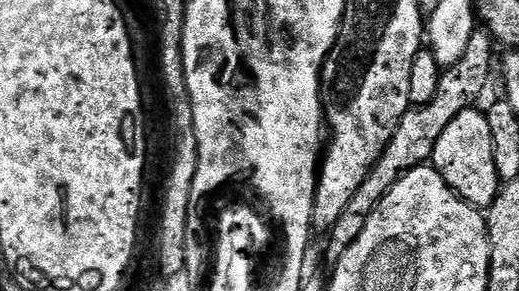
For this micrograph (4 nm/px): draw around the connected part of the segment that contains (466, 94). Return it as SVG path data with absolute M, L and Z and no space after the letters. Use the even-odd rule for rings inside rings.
M477 28L470 36L470 44L466 44L466 52L462 52L458 64L450 64L441 69L438 90L434 92L434 98L425 106L412 106L404 113L398 128L394 128L394 136L390 136L390 144L386 144L370 176L362 180L362 188L354 192L350 204L346 204L346 209L342 211L342 216L338 216L338 220L334 220L332 229L327 231L328 247L324 250L324 258L328 261L329 267L336 266L342 252L346 252L346 248L350 248L350 244L354 244L354 240L362 236L362 228L366 228L366 220L370 220L378 204L382 204L390 188L394 188L394 184L398 184L402 176L406 176L414 168L425 165L431 159L434 144L438 144L438 136L446 132L446 124L450 124L450 120L454 120L458 112L475 107L479 103L476 101L479 100L480 93L487 88L492 74L494 78L492 46L494 47L492 35L483 28Z

